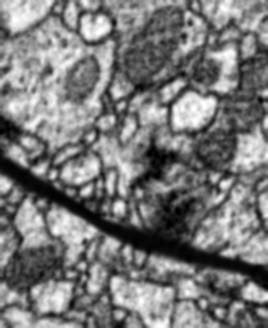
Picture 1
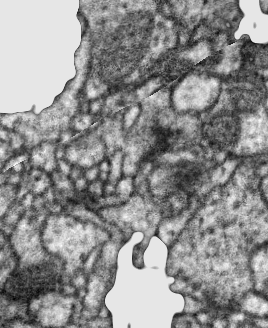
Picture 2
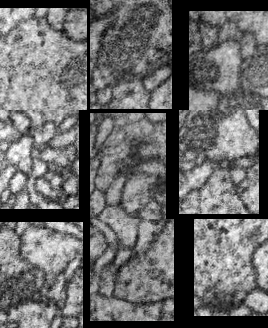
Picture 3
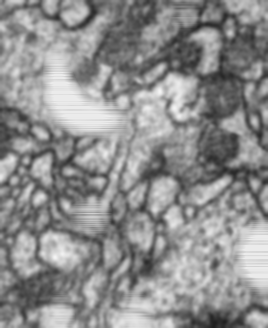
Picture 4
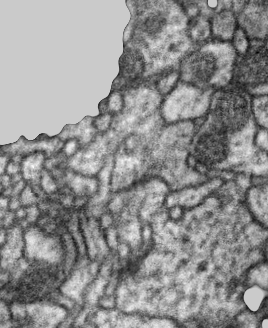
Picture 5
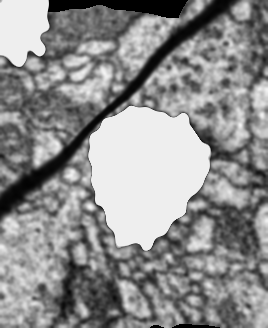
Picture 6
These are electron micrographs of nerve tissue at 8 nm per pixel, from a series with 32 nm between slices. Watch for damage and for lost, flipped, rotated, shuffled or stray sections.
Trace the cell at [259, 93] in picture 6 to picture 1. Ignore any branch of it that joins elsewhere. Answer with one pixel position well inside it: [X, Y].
[155, 303]

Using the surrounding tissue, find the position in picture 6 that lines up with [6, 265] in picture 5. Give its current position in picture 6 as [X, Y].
[223, 268]

